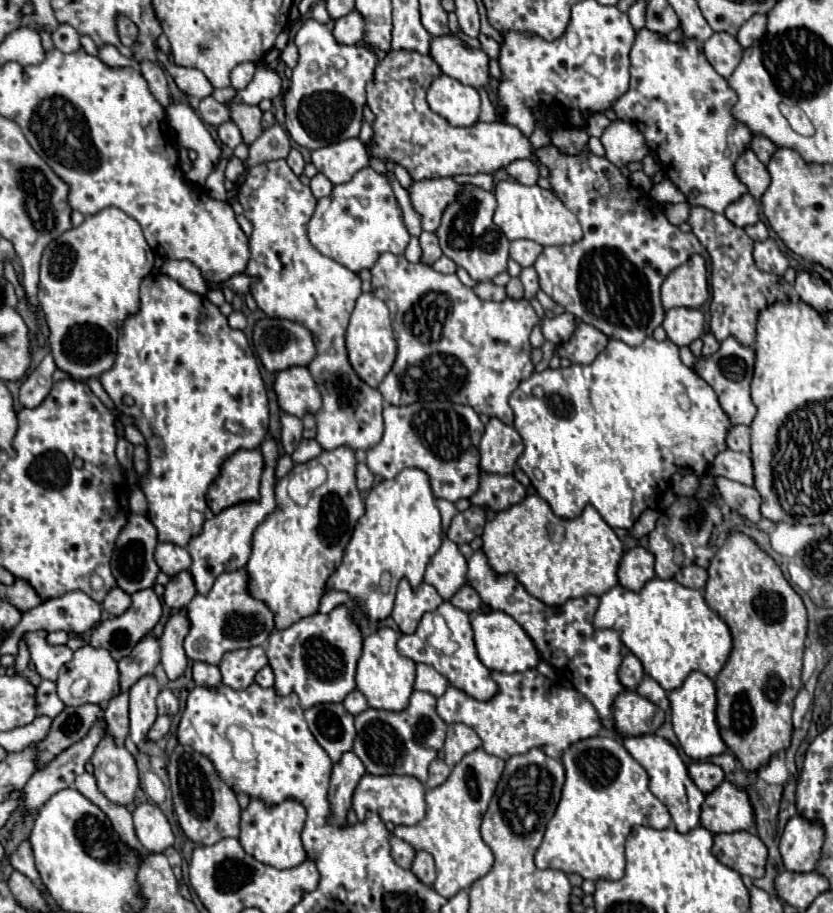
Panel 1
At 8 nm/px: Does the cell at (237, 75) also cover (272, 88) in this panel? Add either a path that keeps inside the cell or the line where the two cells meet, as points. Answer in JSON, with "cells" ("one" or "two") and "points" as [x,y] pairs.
{"cells":"two","points":[[238,91],[244,90],[249,85],[249,82],[251,82],[251,80],[253,79],[253,76],[256,72],[256,63]]}

